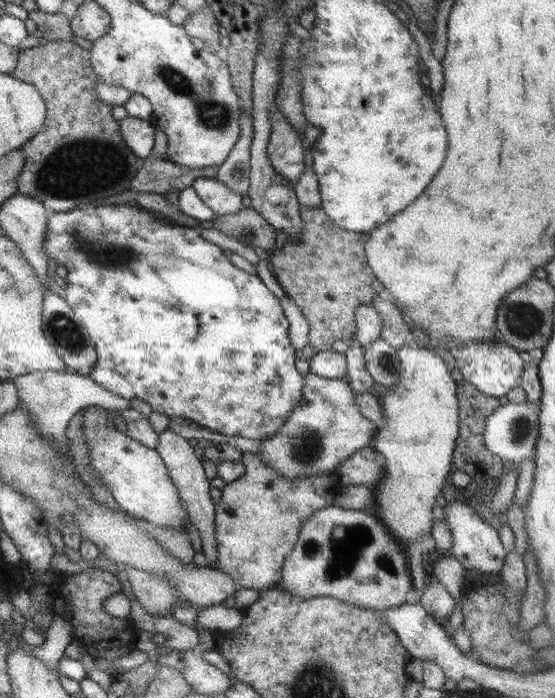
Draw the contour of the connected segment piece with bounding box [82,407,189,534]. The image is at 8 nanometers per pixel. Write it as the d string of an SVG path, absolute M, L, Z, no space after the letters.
M89 407L82 413L85 447L92 457L89 470L112 493L121 508L129 515L147 520L154 526L182 526L181 530L188 534L186 524L189 512L157 450L140 445L118 432L114 425L110 425L108 411L100 407Z

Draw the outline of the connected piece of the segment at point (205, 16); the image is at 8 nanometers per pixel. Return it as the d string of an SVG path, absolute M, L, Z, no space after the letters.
M207 6L203 11L196 12L187 18L182 28L191 38L200 38L209 52L218 52L220 46L219 22Z

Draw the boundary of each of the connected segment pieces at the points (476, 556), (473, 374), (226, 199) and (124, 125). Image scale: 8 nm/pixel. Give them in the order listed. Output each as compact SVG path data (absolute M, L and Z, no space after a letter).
M450 501L443 508L445 521L452 537L452 555L467 569L485 573L499 573L504 566L508 552L500 541L498 528L477 515L476 510L463 502Z
M474 342L455 347L450 345L448 352L455 358L455 364L462 372L463 378L473 384L480 392L500 398L514 386L519 385L524 372L525 363L520 357L520 351L513 346L501 342Z
M199 177L191 187L216 215L234 214L244 208L242 196L216 178Z
M127 117L119 121L123 139L128 148L140 158L145 159L153 154L156 142L156 126L149 120Z

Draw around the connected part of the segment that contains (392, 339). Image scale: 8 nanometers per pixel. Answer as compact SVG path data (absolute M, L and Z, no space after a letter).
M375 296L372 306L381 314L383 320L382 339L394 348L411 342L412 326L393 300L384 300L381 296Z

